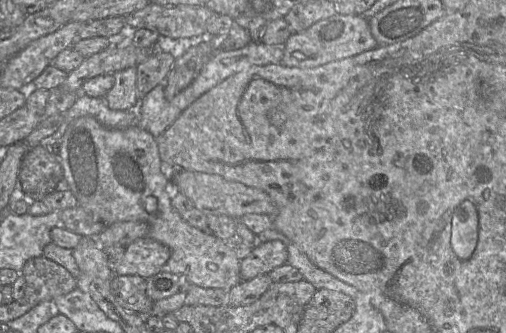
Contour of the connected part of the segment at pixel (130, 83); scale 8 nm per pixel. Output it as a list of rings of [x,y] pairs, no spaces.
[[[136,66],[117,71],[113,75],[115,84],[105,95],[105,102],[112,110],[131,110],[139,101]]]

